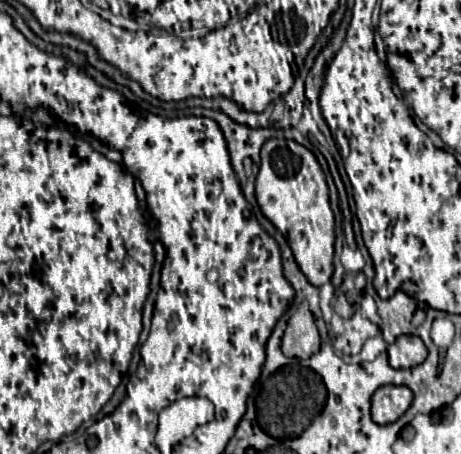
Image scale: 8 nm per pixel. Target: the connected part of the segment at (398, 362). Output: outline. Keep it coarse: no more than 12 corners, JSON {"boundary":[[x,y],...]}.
{"boundary":[[398,336],[388,348],[392,368],[414,368],[428,350],[420,336]]}

